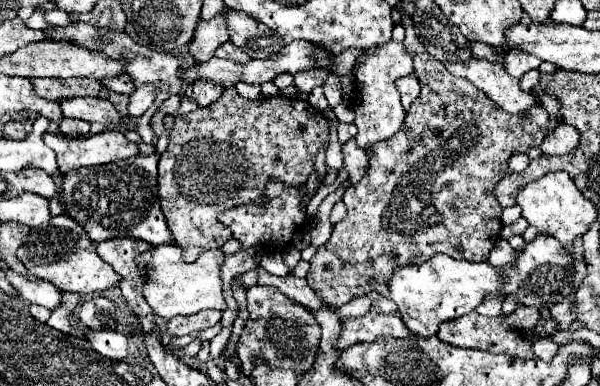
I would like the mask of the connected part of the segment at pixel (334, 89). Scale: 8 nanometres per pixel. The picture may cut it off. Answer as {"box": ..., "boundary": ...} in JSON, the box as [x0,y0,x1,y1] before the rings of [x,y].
{"box":[322,73,342,108],"boundary":[[[329,73],[327,81],[322,85],[324,94],[331,108],[336,107],[342,102],[341,98],[341,83],[338,77]]]}

